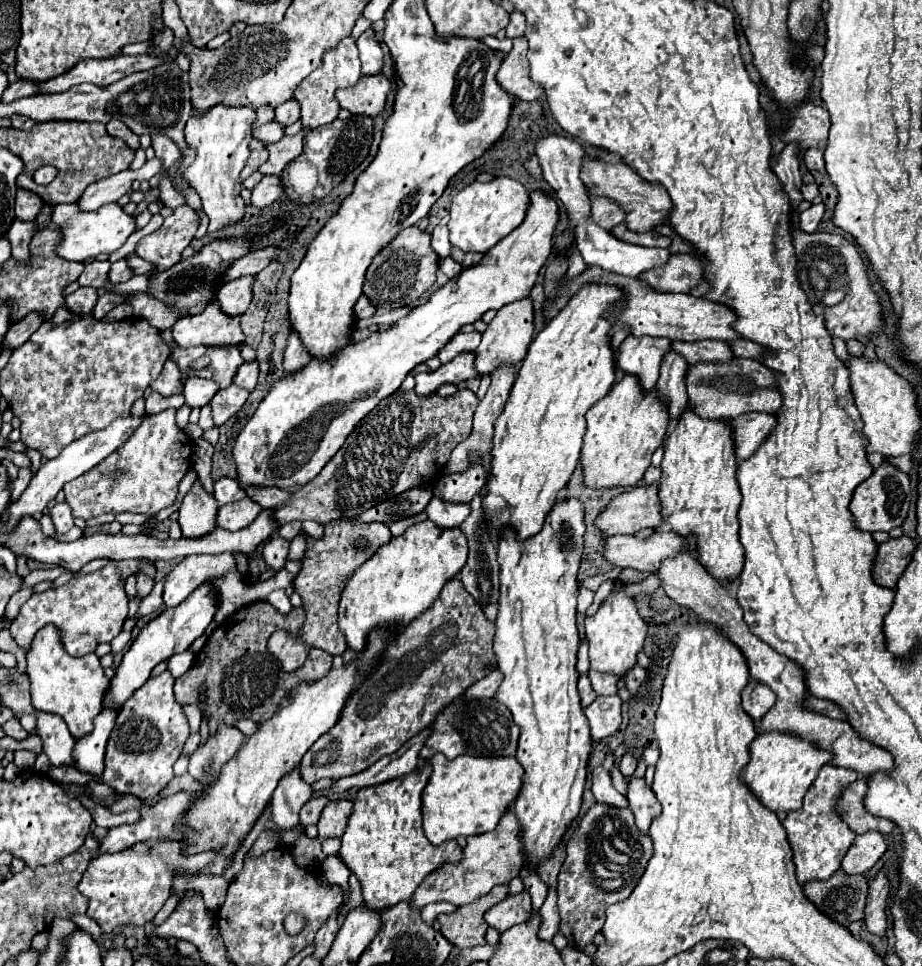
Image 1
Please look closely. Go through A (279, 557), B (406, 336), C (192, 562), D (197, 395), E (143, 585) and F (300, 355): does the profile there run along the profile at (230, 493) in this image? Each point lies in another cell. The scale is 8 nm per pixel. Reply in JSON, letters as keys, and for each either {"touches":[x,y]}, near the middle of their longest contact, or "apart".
{"A":"apart","B":{"touches":[240,486]},"C":"apart","D":"apart","E":"apart","F":"apart"}

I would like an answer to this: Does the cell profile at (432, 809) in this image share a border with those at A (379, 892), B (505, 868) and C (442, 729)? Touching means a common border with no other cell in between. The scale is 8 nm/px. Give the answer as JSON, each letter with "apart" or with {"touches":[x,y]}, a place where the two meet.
{"A":{"touches":[422,818]},"B":{"touches":[494,828]},"C":{"touches":[470,755]}}

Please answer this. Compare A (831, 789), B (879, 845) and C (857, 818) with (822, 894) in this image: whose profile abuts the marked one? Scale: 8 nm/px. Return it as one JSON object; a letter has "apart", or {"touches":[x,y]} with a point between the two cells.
{"A":{"touches":[821,880]},"B":{"touches":[850,873]},"C":"apart"}

